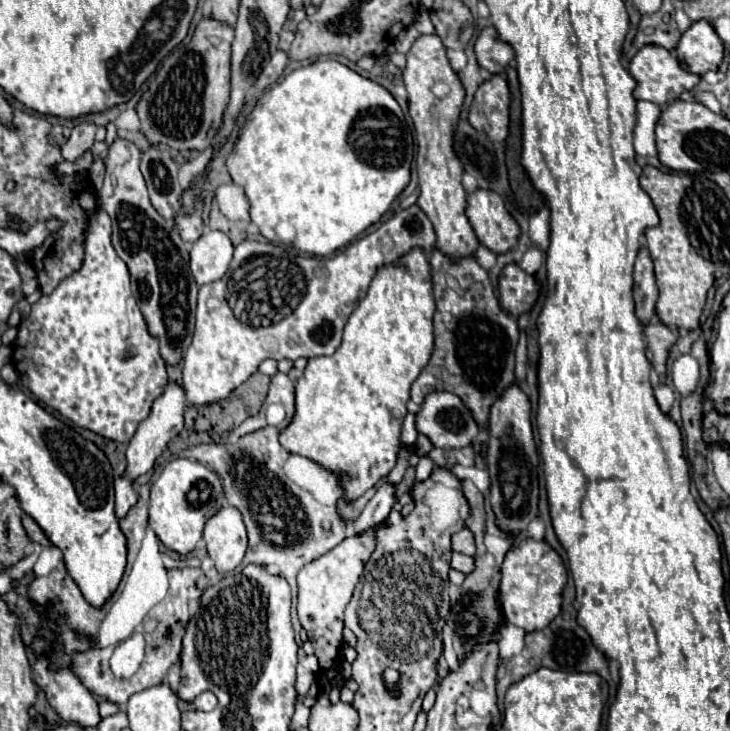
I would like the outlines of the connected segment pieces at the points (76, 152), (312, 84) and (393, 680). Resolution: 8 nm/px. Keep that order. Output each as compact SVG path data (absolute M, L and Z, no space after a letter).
M82 123L82 125L74 127L70 139L60 147L64 161L70 161L70 163L78 161L92 147L94 133L96 133L96 127L88 125L88 123Z
M320 59L316 63L310 63L308 67L294 69L282 83L276 83L272 89L268 89L256 103L256 107L246 115L238 141L232 149L232 153L226 159L226 167L232 175L232 179L244 187L246 197L250 199L250 217L258 225L260 233L272 241L272 243L284 243L292 245L298 251L306 251L312 255L328 257L340 247L354 241L362 231L366 231L370 225L380 221L380 217L388 211L392 201L404 191L404 187L410 183L410 163L412 163L412 133L404 121L404 113L392 93L384 89L382 85L362 77L360 73L352 71L350 67L338 63L336 59Z
M396 669L384 671L384 683L386 683L386 687L388 687L394 695L398 695L398 689L400 689L400 671L396 671Z

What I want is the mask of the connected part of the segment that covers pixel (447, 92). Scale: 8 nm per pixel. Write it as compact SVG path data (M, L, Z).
M436 33L432 35L420 35L410 51L406 53L408 63L402 71L406 89L408 89L408 103L410 103L410 117L414 121L416 127L416 135L418 135L418 157L416 157L416 167L418 167L418 181L420 181L420 197L418 197L418 207L426 213L426 217L430 219L430 223L434 225L434 233L436 233L436 249L444 251L444 255L456 255L456 259L464 259L464 255L474 255L480 247L470 221L464 213L466 209L466 191L462 187L462 163L456 157L454 149L452 149L452 129L456 125L456 119L460 115L460 107L464 101L464 87L458 79L458 75L454 73L454 69L448 63L446 57L446 47L442 45L440 37Z

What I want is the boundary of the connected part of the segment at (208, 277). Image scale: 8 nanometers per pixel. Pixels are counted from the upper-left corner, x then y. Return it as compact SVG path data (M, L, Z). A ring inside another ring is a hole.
M206 231L190 251L190 269L198 285L220 281L232 261L232 243L222 231Z

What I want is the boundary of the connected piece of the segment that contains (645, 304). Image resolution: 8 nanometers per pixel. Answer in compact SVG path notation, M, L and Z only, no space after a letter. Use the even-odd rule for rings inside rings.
M646 247L638 251L636 267L634 267L634 303L636 303L636 317L642 325L648 325L650 317L656 313L654 305L658 299L658 289L654 281L652 259Z

